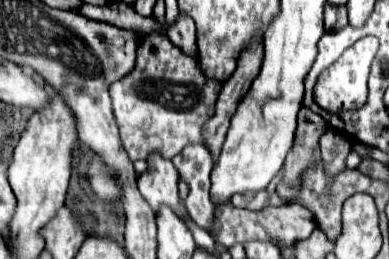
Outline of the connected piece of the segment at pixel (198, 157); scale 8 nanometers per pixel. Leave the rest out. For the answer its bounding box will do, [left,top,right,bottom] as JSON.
[171,145,217,231]

